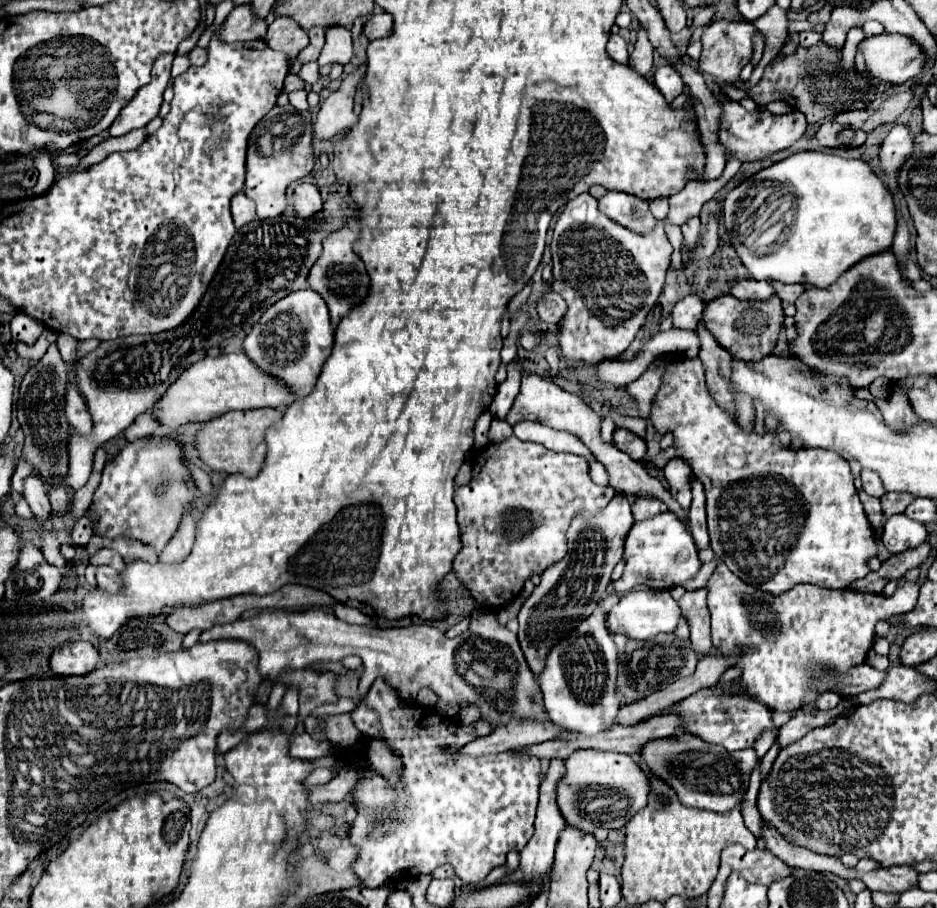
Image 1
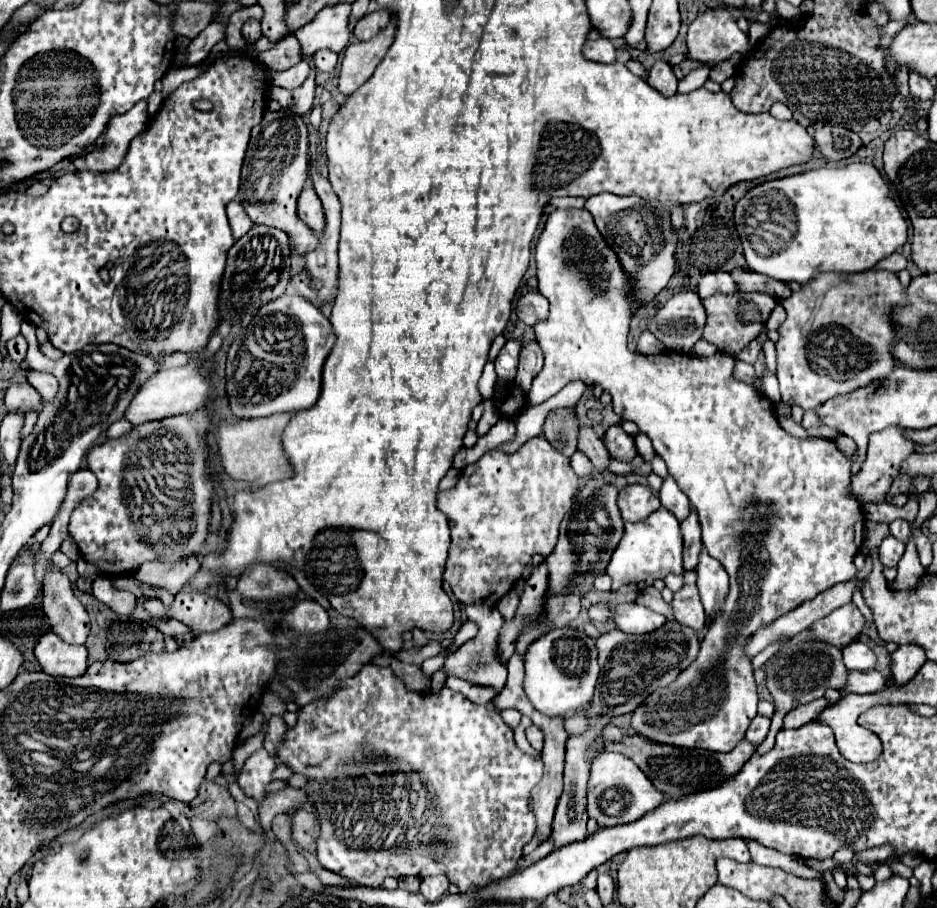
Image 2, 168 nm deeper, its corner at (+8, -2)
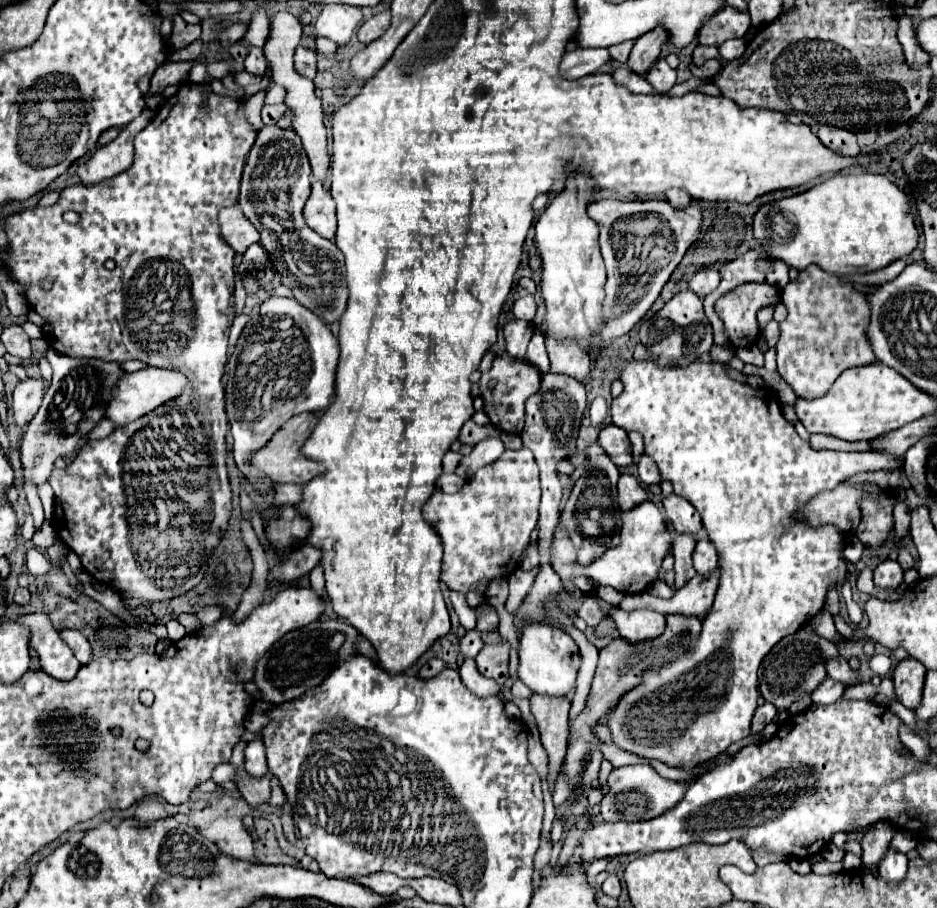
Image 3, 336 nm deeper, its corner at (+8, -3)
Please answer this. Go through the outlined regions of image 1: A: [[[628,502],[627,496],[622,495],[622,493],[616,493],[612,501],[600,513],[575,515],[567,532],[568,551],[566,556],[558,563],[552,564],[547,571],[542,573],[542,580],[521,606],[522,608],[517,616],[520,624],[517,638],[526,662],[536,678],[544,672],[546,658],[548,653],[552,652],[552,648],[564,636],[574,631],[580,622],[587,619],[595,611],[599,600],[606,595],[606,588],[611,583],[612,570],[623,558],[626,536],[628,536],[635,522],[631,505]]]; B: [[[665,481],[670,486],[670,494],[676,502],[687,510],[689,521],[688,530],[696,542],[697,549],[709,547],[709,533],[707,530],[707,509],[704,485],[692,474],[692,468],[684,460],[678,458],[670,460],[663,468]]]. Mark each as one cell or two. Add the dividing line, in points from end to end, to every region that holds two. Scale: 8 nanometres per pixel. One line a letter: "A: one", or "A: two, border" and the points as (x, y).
A: one
B: two, border (693, 476), (690, 479), (690, 503), (686, 509)

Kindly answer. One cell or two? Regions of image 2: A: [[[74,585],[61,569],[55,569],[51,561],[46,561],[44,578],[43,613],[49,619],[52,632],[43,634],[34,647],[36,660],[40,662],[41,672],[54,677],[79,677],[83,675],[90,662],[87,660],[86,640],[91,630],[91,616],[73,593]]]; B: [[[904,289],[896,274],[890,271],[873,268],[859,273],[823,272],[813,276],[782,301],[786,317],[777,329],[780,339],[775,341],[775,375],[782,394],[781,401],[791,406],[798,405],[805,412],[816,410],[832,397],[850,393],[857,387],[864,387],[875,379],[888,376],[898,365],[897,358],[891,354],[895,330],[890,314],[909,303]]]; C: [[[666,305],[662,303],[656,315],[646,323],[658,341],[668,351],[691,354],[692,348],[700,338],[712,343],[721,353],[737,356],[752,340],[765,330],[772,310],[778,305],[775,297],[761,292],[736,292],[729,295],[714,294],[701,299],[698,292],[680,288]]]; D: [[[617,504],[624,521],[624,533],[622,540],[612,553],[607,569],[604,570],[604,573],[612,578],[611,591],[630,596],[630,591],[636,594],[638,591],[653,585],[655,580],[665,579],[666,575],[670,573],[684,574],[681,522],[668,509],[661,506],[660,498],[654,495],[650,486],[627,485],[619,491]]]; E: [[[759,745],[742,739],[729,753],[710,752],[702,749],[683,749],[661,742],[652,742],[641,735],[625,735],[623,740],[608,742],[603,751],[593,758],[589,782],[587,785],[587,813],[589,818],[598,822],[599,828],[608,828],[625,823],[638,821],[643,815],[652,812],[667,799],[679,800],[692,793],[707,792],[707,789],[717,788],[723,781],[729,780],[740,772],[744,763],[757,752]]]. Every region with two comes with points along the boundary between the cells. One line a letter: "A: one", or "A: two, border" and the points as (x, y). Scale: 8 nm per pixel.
A: two, border (52, 632), (60, 636), (67, 643), (84, 646)
B: one
C: two, border (703, 300), (706, 322), (702, 330), (702, 337)
D: two, border (661, 506), (643, 520), (624, 522)
E: two, border (604, 750), (619, 752), (627, 756), (668, 798)

